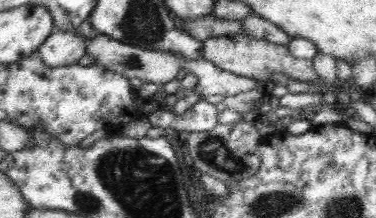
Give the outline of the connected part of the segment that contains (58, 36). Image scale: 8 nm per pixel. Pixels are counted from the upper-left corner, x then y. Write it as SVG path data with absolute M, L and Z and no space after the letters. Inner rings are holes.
M53 31L37 53L49 68L78 63L86 55L90 41L82 31Z

